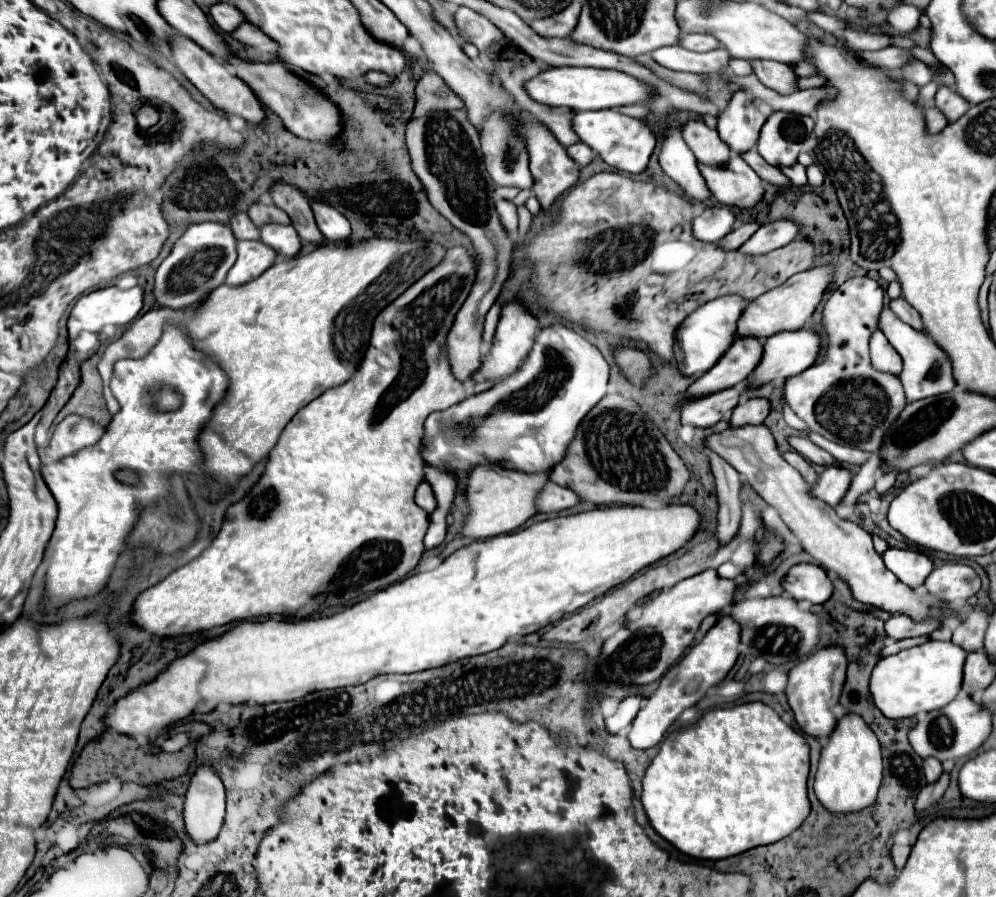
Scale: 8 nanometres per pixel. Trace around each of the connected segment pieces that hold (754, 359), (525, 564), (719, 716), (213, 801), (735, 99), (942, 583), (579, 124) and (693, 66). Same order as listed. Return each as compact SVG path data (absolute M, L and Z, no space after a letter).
M736 338L726 354L688 388L686 396L706 396L710 392L736 386L750 376L750 372L758 366L760 358L762 342L758 338Z
M664 504L658 508L644 508L644 506L604 506L604 508L596 508L596 510L588 510L588 512L578 512L572 516L558 516L552 520L544 520L544 522L536 522L524 530L512 532L512 534L500 534L488 540L478 540L472 542L470 546L464 546L460 550L456 550L452 556L448 556L436 570L430 572L418 572L412 574L410 578L404 578L402 582L396 582L376 594L372 594L370 598L334 614L328 618L308 618L302 622L276 622L276 620L266 620L266 622L242 622L236 624L234 630L226 632L224 636L204 642L198 648L194 648L188 656L178 658L174 664L170 664L170 668L166 672L162 672L154 682L130 692L126 698L120 698L116 702L116 706L112 708L112 712L106 716L106 724L110 730L116 730L120 734L128 734L128 736L136 736L136 734L144 734L148 736L152 730L162 730L164 726L182 720L194 712L210 712L214 710L218 704L226 702L226 704L244 704L244 702L256 702L256 704L268 704L268 702L284 702L284 700L296 700L302 698L310 692L318 692L318 690L328 690L328 688L340 688L340 686L354 686L354 684L364 684L374 676L380 674L408 674L408 672L422 672L428 668L440 668L446 664L452 664L456 660L468 658L468 656L478 656L478 654L488 654L492 650L498 650L506 644L508 638L512 636L526 636L532 632L538 632L540 628L560 620L566 614L576 612L578 608L586 606L588 602L592 602L594 598L606 594L610 588L630 580L634 574L638 574L640 570L652 566L654 562L672 556L674 552L678 552L682 546L686 546L686 542L698 532L702 522L700 512L690 506L690 504Z
M762 702L740 704L740 706L734 706L734 708L708 710L698 722L670 732L666 736L666 740L662 742L658 756L652 760L652 764L648 766L646 776L642 780L642 784L644 784L644 792L642 792L644 812L646 812L648 820L650 820L650 826L664 840L668 840L682 854L688 854L688 856L698 858L698 860L722 860L722 858L730 858L730 856L742 854L742 852L746 852L750 848L756 848L756 846L778 842L778 840L786 838L788 834L792 834L802 824L802 820L808 816L808 812L810 812L810 802L808 802L808 796L806 796L806 780L808 780L808 772L810 772L808 754L810 754L810 748L808 748L806 738L802 734L798 734L796 730L792 730L788 724L784 724L782 718L770 706L766 706Z
M204 764L192 776L192 782L186 792L186 802L184 802L186 834L190 836L190 840L196 846L200 846L200 844L212 842L218 836L222 822L224 822L224 786L222 786L222 780L218 778L218 774L210 766Z
M738 90L730 96L726 108L718 114L716 130L736 154L742 154L756 146L764 122L766 114L758 112L758 106L744 90Z
M948 562L934 568L924 586L942 602L966 602L980 590L980 578L974 568L960 562Z
M598 110L598 112L578 112L572 118L572 130L584 142L590 146L600 158L610 164L616 170L630 172L630 174L640 174L648 166L648 158L656 146L656 136L652 130L636 118L618 114L616 110Z
M662 46L654 52L650 52L650 58L656 64L662 64L664 68L670 68L674 72L690 72L690 74L716 74L722 68L728 66L730 54L726 48L718 48L712 52L682 52L682 48L676 46Z

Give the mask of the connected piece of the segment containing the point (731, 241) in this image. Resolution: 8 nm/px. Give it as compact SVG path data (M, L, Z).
M746 222L742 226L738 226L736 230L732 230L728 236L724 236L724 240L720 242L722 248L740 248L756 230L760 228L760 224L754 224L754 222Z

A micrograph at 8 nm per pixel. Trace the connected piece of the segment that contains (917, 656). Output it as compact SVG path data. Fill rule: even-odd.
M928 640L920 646L902 650L892 656L884 656L872 670L870 692L878 710L890 720L912 718L918 712L938 710L960 694L962 668L966 652L952 642Z

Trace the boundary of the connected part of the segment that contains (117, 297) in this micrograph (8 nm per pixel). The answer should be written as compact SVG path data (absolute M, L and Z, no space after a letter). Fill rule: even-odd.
M106 286L106 288L100 288L100 290L94 290L90 294L84 294L78 298L78 302L74 304L70 316L68 316L68 338L74 340L76 334L78 334L78 328L76 326L96 326L100 332L102 326L106 324L112 324L112 326L126 326L130 324L138 312L142 308L142 288L140 286L134 286L130 290L120 290L118 286Z

